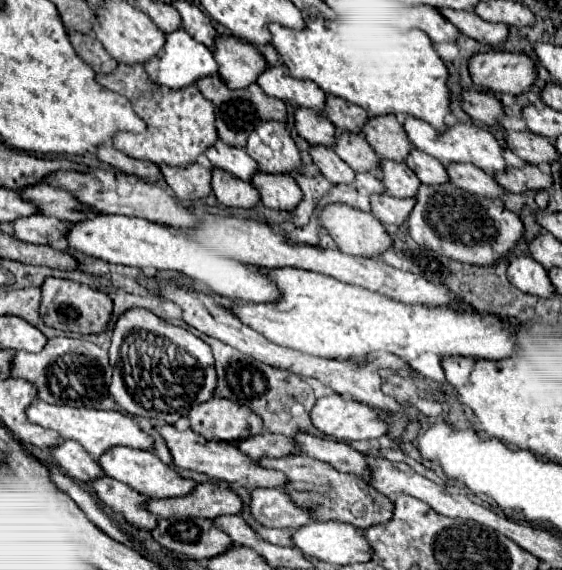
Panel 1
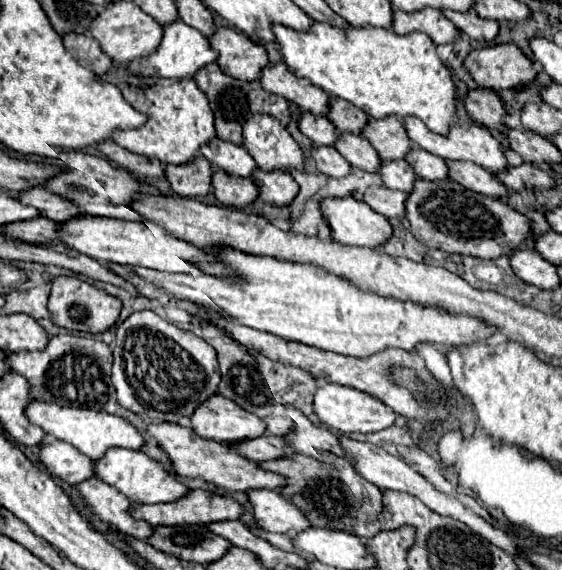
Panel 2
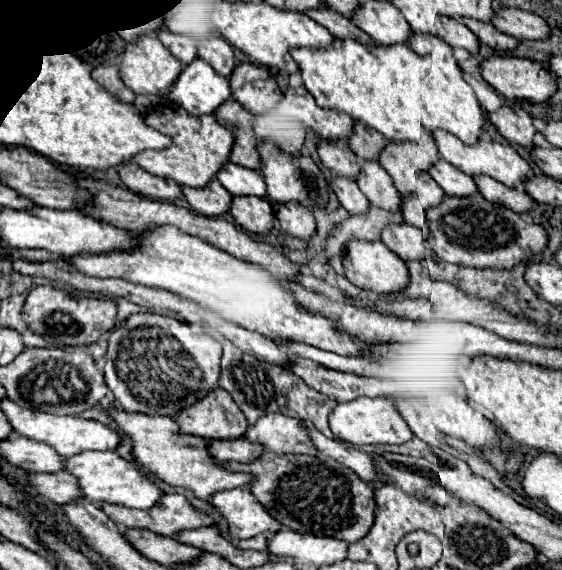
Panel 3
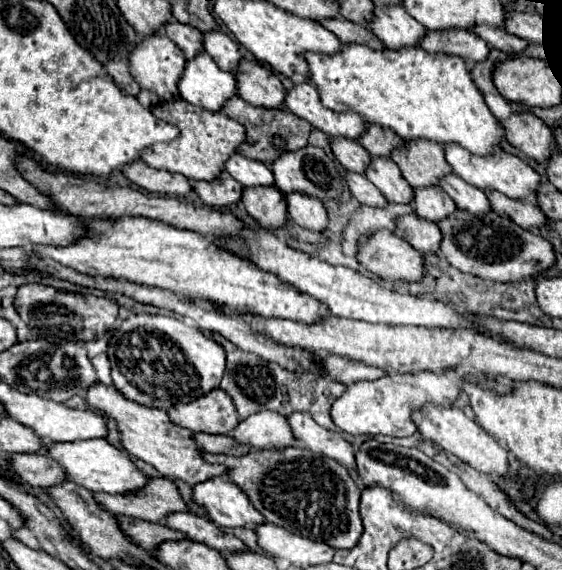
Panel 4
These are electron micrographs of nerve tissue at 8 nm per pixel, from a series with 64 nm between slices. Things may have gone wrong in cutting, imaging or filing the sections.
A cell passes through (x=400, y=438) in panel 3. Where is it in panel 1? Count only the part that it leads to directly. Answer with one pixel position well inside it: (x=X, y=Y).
(x=345, y=420)

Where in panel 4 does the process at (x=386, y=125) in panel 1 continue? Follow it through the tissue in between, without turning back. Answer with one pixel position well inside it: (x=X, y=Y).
(x=423, y=164)

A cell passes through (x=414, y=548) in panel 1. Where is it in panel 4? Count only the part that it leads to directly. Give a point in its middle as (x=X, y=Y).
(x=385, y=525)

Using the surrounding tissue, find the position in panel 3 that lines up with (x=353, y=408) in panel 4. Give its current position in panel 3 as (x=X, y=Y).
(x=354, y=418)

